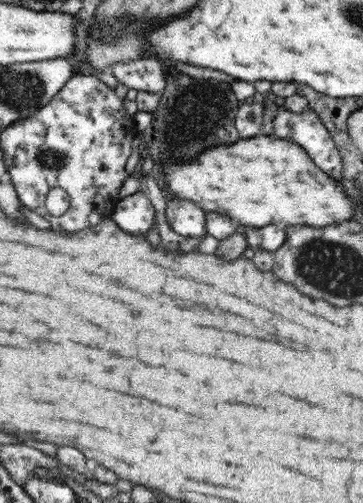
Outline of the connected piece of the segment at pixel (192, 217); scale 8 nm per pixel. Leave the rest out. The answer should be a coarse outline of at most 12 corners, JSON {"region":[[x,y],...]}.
{"region":[[174,196],[165,202],[170,228],[182,236],[208,236],[206,211]]}

